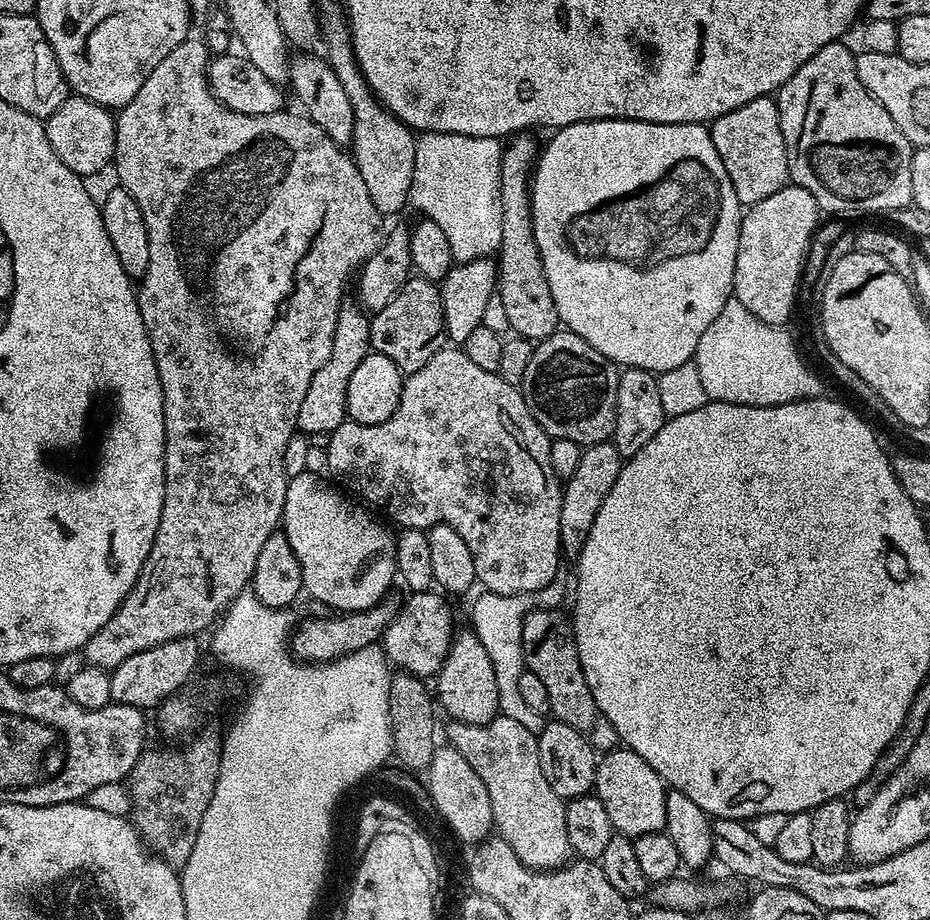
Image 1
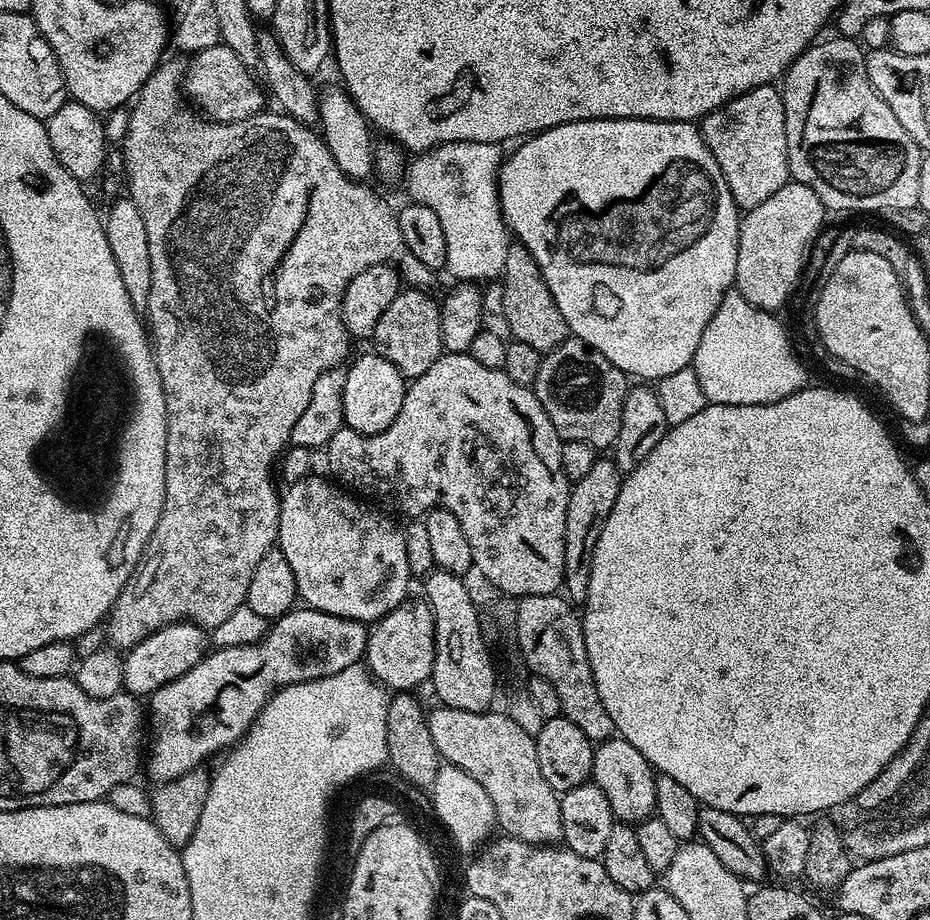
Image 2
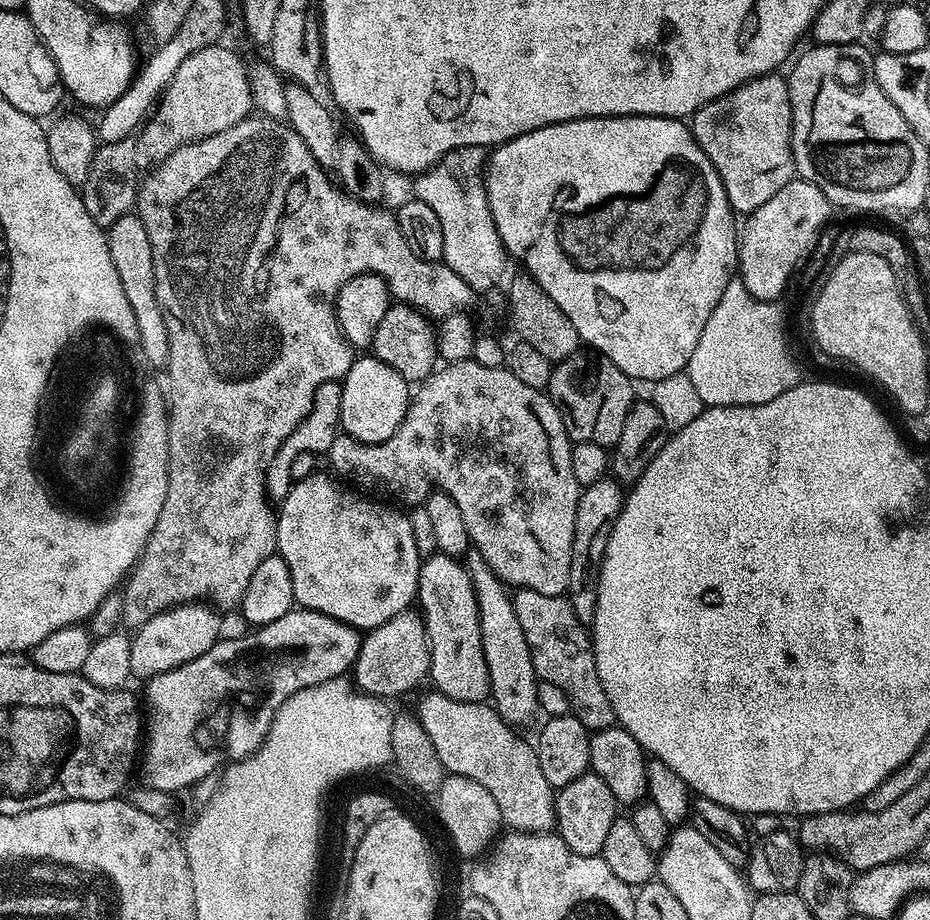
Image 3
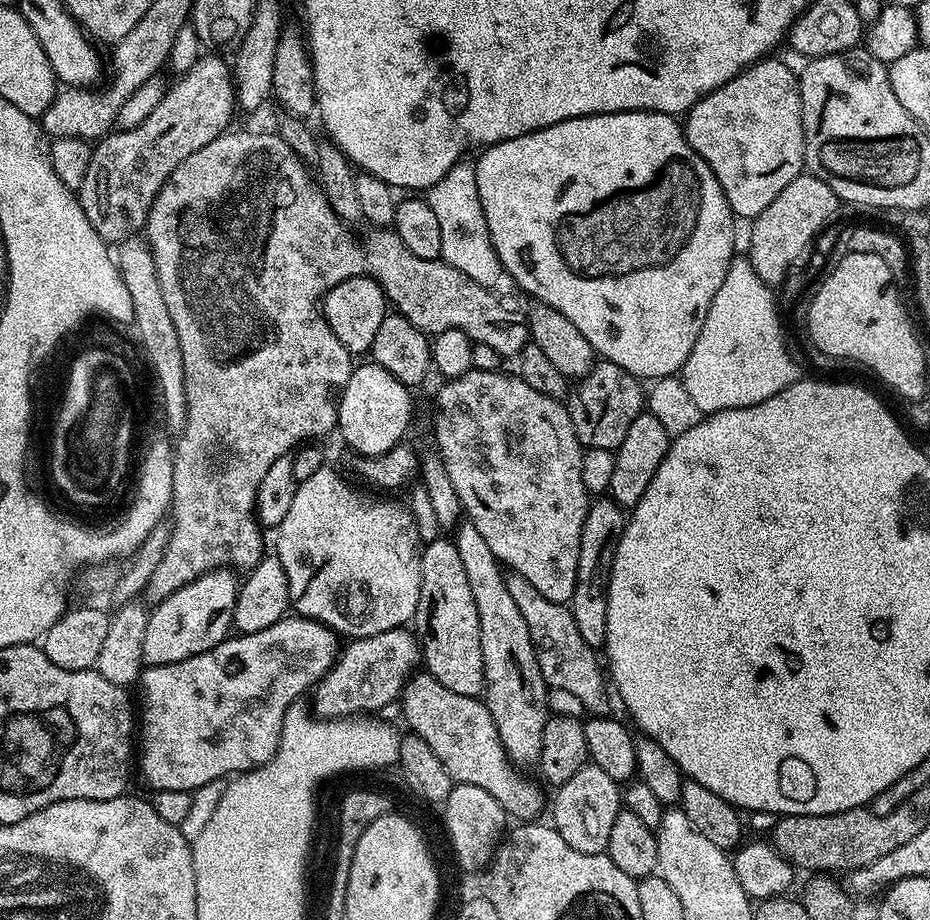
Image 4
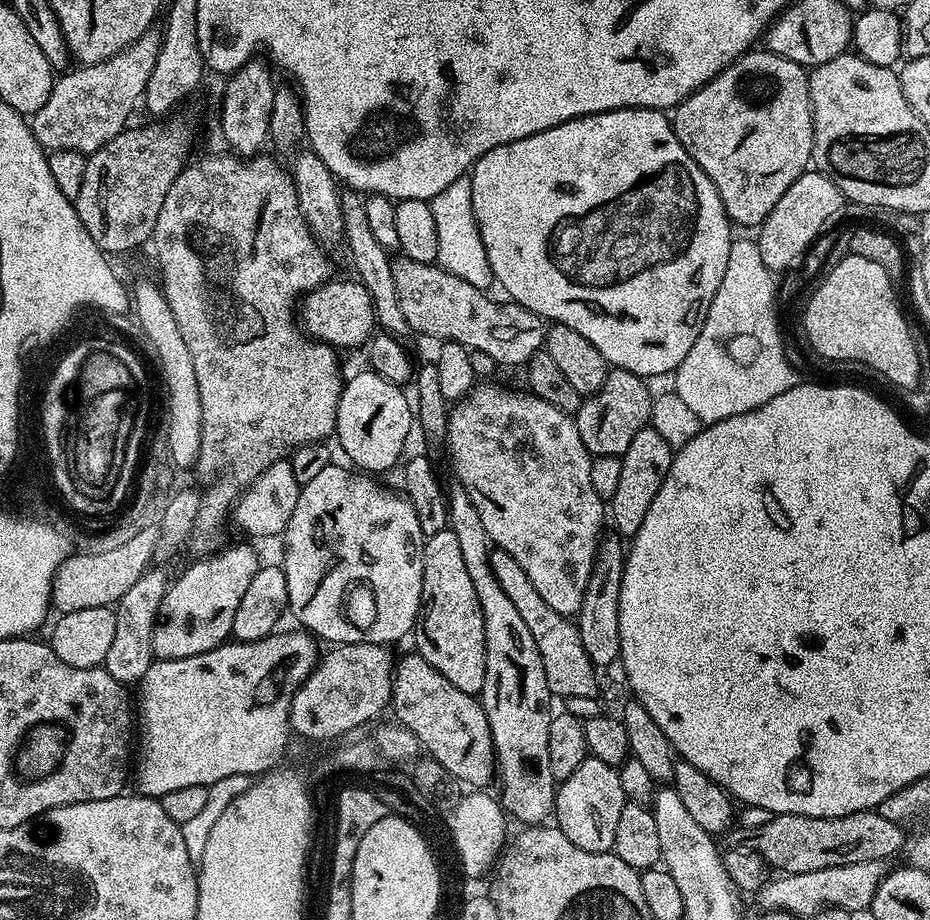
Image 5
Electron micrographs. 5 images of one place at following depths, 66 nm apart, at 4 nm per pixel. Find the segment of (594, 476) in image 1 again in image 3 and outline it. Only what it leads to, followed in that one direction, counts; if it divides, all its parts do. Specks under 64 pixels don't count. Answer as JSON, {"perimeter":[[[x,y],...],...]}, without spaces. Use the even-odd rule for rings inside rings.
{"perimeter":[[[605,478],[587,485],[578,498],[578,514],[574,514],[574,546],[570,558],[570,582],[566,599],[570,602],[574,614],[578,614],[580,623],[585,626],[591,625],[594,618],[594,610],[598,602],[598,578],[602,558],[606,554],[606,542],[610,529],[620,516],[625,495],[621,481]]]}

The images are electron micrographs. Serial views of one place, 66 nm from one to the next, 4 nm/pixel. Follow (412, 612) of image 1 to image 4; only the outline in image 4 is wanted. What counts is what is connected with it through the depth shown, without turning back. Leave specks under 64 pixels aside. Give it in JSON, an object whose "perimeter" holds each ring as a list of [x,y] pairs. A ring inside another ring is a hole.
{"perimeter":[[[405,627],[352,640],[349,645],[341,651],[332,669],[315,687],[316,702],[322,711],[319,713],[323,715],[331,715],[333,708],[348,710],[350,714],[362,714],[364,710],[378,710],[395,699],[397,701],[422,658],[417,637]]]}

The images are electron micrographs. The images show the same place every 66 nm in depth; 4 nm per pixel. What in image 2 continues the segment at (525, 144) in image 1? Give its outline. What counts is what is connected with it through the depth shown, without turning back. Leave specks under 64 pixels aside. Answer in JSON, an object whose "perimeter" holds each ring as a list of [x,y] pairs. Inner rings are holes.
{"perimeter":[[[509,243],[504,272],[498,284],[501,284],[500,308],[504,311],[504,320],[508,323],[509,330],[512,331],[510,336],[513,341],[521,340],[543,354],[569,339],[566,318],[562,318],[562,310],[558,310],[558,302],[554,302],[554,294],[550,294],[550,286],[546,286],[546,278],[538,262],[523,244]]]}

